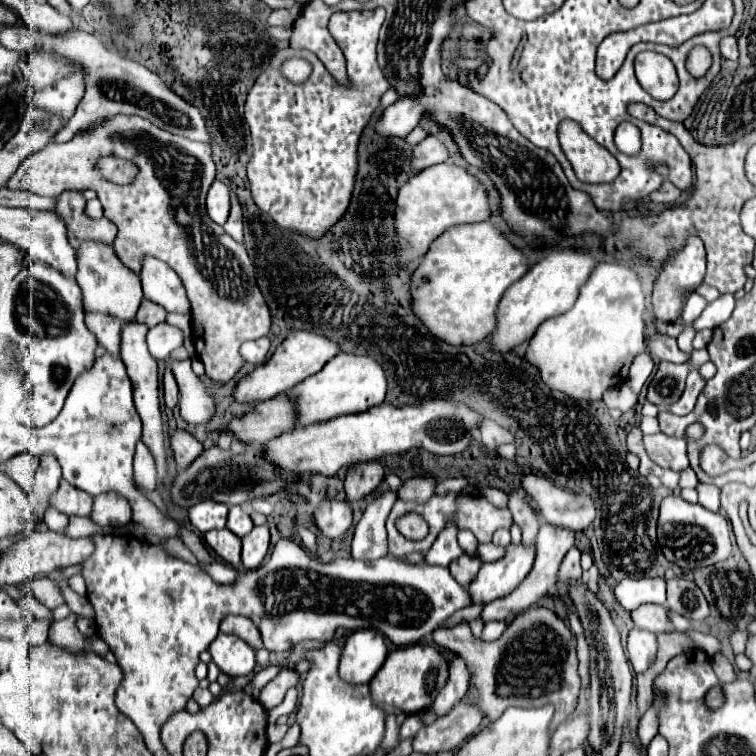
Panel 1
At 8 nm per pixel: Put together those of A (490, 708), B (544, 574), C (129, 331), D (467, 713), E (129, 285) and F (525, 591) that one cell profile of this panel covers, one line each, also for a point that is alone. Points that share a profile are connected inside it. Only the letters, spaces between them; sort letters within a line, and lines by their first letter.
A
B F
C
D
E

